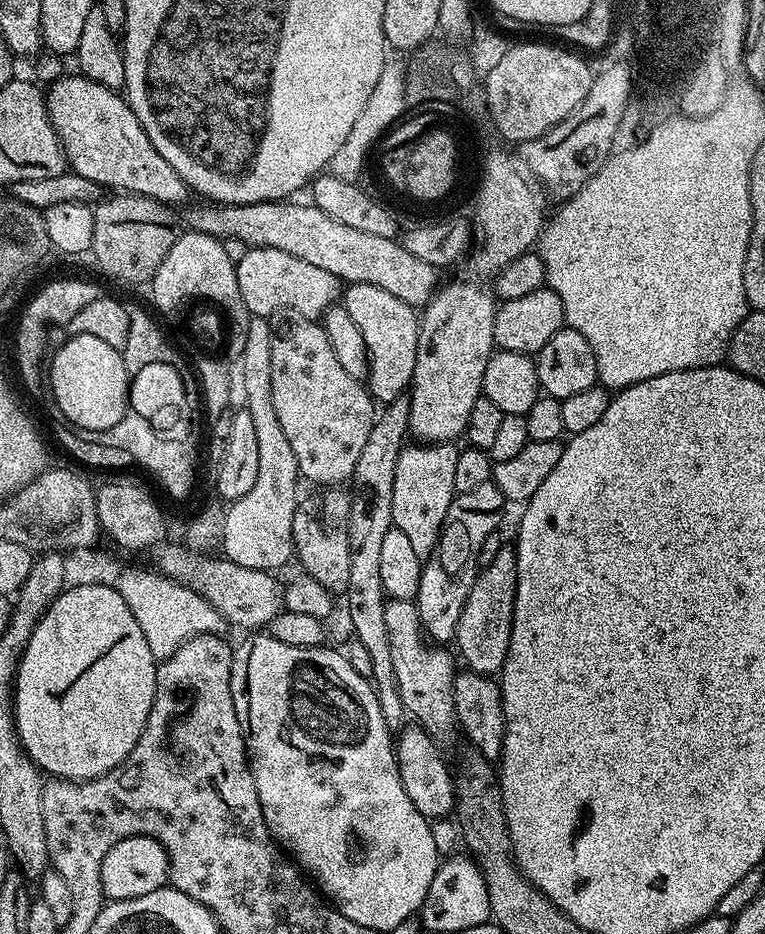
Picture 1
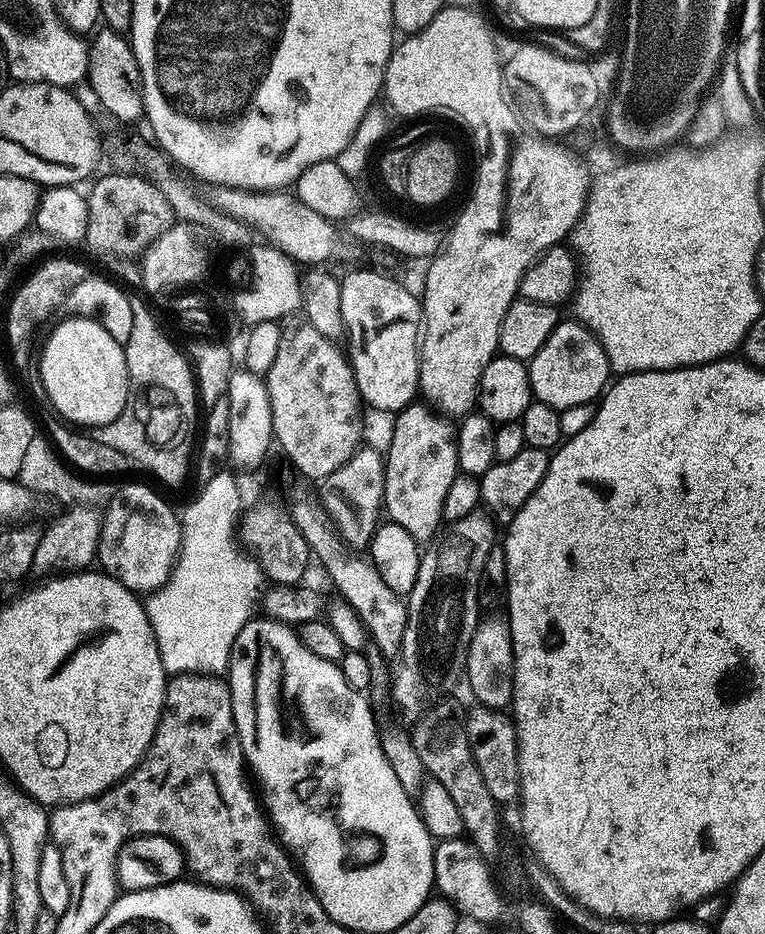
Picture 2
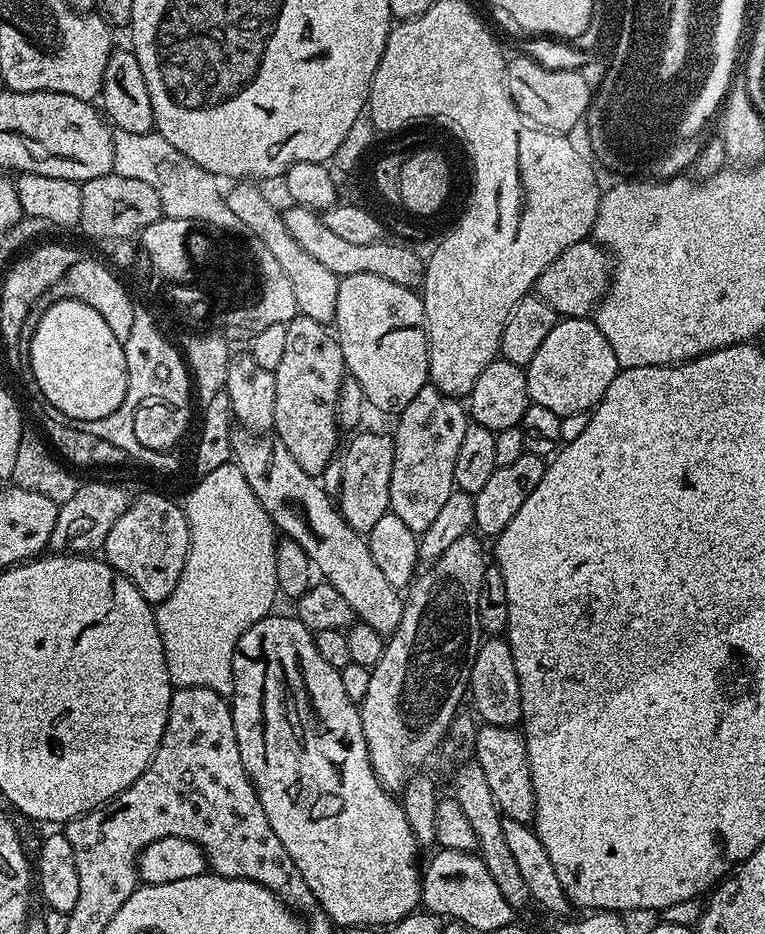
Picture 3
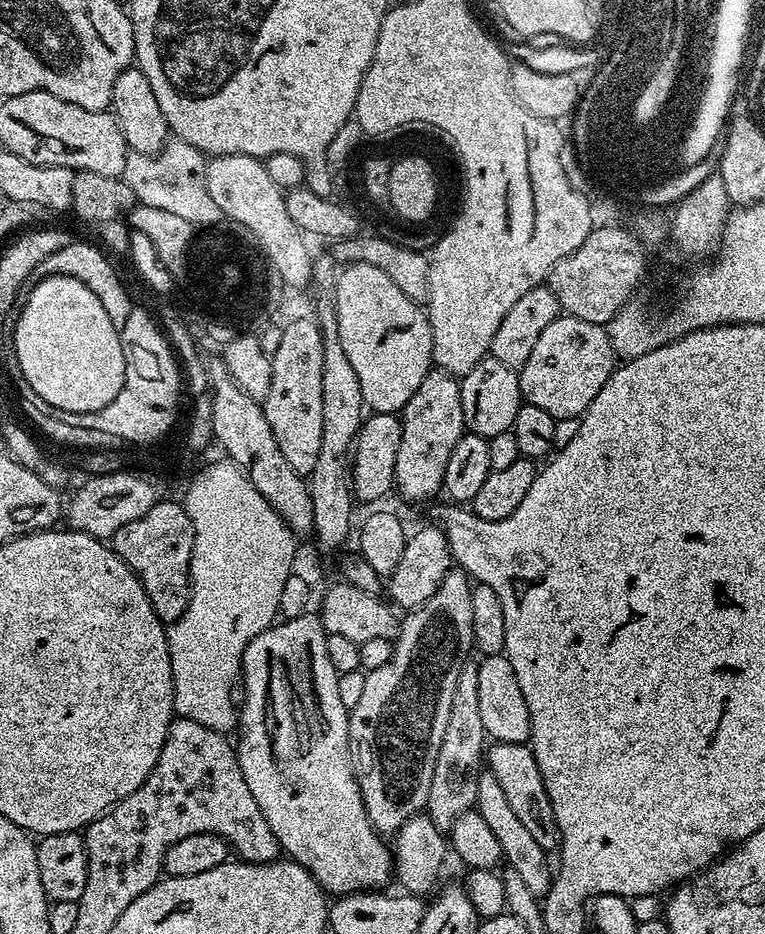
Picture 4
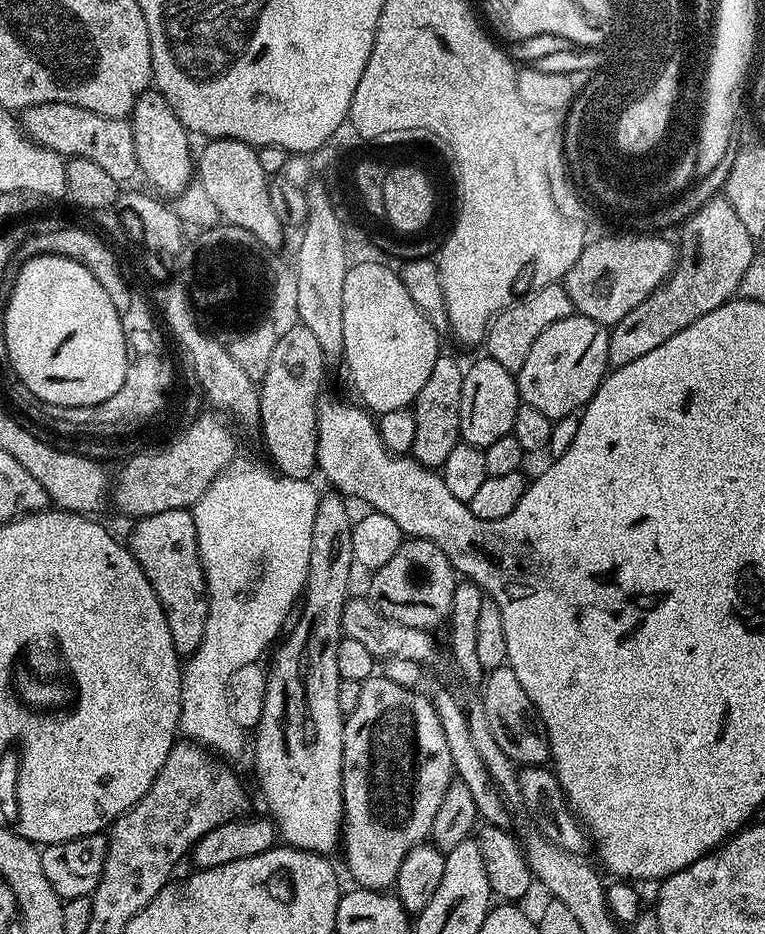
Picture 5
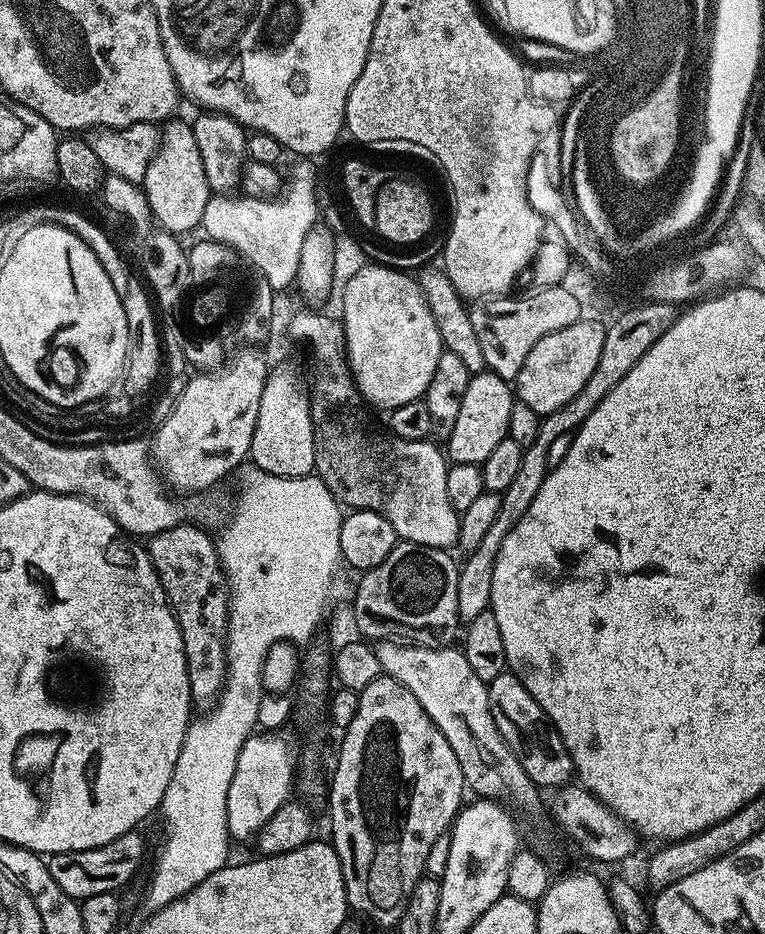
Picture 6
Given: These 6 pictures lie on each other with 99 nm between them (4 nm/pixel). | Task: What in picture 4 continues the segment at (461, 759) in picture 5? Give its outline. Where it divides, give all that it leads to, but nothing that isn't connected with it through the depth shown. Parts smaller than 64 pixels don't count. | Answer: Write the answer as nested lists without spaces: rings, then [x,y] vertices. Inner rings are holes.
[[[487,770],[481,771],[478,778],[478,798],[476,799],[475,809],[482,814],[486,826],[490,827],[499,845],[502,846],[505,863],[516,874],[521,875],[532,894],[538,898],[543,897],[551,888],[554,874],[552,866],[548,864],[549,855],[527,831],[527,827],[515,817],[514,810],[511,809],[510,802],[507,801],[506,794],[503,793],[502,786],[498,783],[498,778]]]

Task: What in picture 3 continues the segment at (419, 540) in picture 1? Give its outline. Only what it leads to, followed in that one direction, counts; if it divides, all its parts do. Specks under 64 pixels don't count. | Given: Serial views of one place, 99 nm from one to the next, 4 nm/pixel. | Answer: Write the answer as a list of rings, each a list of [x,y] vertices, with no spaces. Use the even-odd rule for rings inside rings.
[[[432,383],[425,384],[398,414],[394,446],[394,470],[390,474],[390,511],[410,530],[422,534],[434,523],[446,498],[454,490],[454,461],[466,434],[470,417],[465,405],[455,396],[442,394]]]

